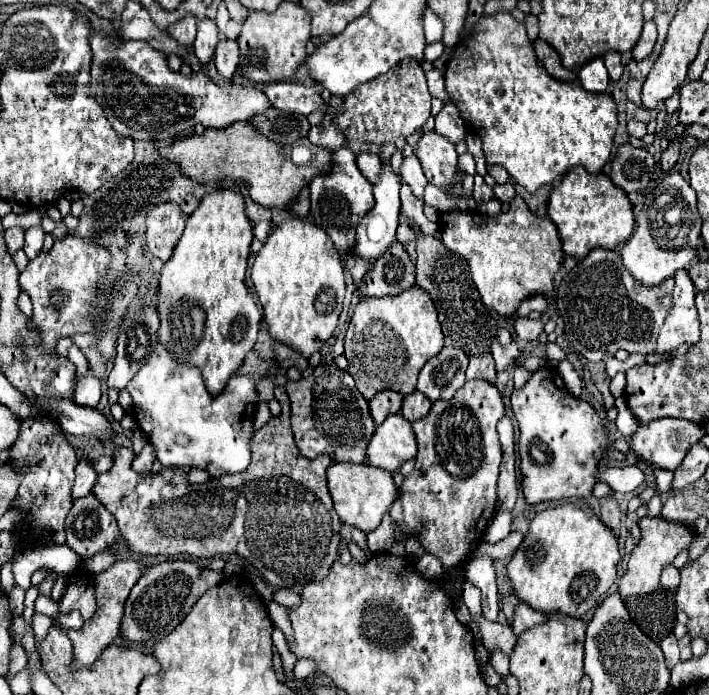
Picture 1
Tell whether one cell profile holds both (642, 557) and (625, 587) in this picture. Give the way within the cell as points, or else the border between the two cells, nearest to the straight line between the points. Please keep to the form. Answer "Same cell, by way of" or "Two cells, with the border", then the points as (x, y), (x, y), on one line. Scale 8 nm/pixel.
Same cell, by way of (639, 577)

